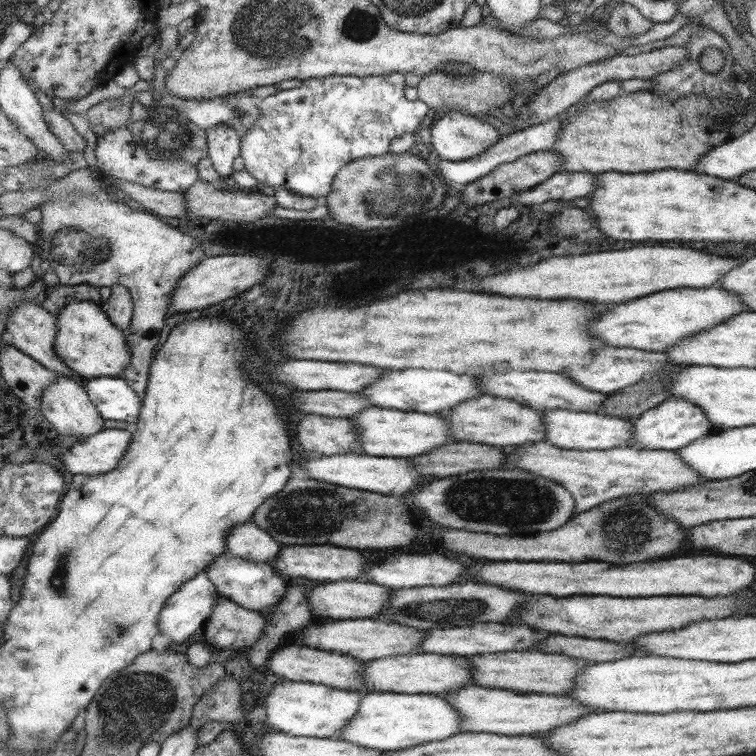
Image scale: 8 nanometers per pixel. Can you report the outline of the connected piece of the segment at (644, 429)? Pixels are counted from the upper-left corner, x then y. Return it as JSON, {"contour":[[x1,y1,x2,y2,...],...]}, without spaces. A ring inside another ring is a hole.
{"contour":[[667,397,663,402,643,411,633,423,633,433,629,437,629,447,649,450,668,450,676,452,681,447,696,441,709,432,709,420,704,411,687,402,685,398]]}

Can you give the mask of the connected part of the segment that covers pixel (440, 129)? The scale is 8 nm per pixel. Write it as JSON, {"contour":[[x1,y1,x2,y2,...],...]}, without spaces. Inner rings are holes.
{"contour":[[448,111,429,126,429,142,435,149,435,154,449,162,459,162,476,157,485,149,499,141,499,134,489,123,462,111]]}

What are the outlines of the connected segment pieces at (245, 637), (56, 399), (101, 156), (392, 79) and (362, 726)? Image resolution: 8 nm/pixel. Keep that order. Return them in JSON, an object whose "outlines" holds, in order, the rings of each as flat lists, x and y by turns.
{"outlines":[[[217,594,213,603,213,612,209,613,209,618,203,626,205,628,203,636,209,647,215,650,213,638,219,638,217,634,221,630,225,630,223,632,223,638,225,638,229,630,235,634,235,638,225,648,233,648,233,650,241,648,242,650,245,647,251,648,251,645,261,638,261,633,265,632,265,625,267,622,259,616,259,612,245,610,245,607]],[[57,375,55,381,43,389,40,411,45,420,50,422,62,436,74,436,76,440,79,440,79,438,93,435,103,429,104,419,88,398,82,380,71,377,71,375]],[[125,126,111,130,104,130,103,134,97,137,94,155,99,176,105,180,115,178,119,181,139,184,140,186,145,186,152,190,177,192,181,194,185,193,185,190,191,188,198,180,198,173,195,165,191,165,191,163,187,163,183,160,161,160,147,157,147,149,145,149,143,145,139,145,139,143,135,143,135,141,133,141,131,131,129,131]],[[389,72,377,76,330,76,302,80,297,88,279,90,275,94,255,101,259,116,251,130,240,136,240,156,244,169,257,181,271,189,285,188,315,200,324,199,330,192,333,178,341,168,353,160,381,156,393,138,405,132,414,132,425,118,428,106,421,100,403,98,403,74]],[[368,692,362,694,360,708,339,731,337,738,379,752,411,748,425,742,443,740,458,734,460,717,449,702,433,694,394,694]]]}

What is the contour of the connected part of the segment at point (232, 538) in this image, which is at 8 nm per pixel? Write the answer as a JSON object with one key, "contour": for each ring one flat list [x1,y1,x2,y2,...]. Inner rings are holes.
{"contour":[[252,520,229,527,225,537,225,547,233,556,267,563,269,566,275,565,273,561,282,548]]}

